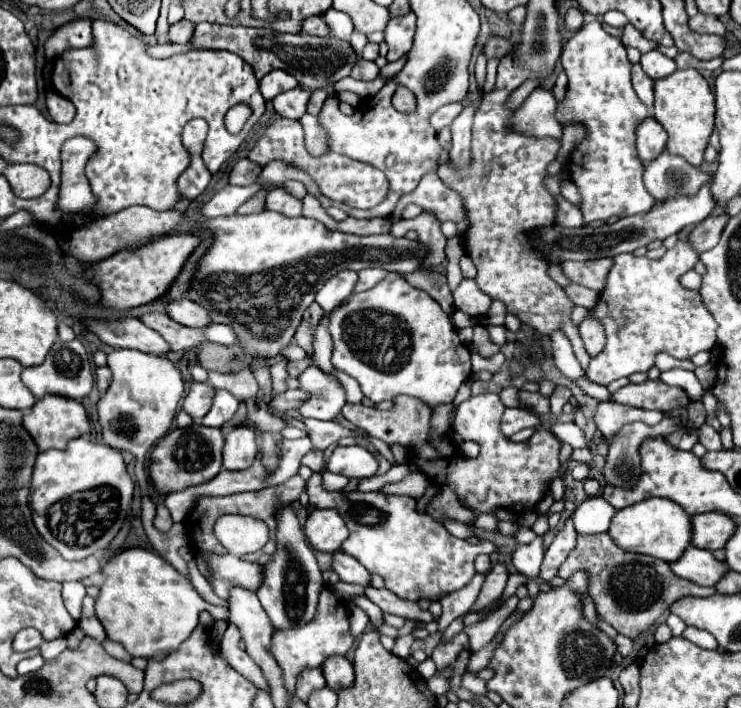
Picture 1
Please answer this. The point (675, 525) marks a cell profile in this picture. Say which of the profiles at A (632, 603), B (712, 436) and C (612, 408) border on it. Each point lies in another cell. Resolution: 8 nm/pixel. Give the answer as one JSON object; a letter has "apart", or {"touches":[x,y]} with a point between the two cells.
{"A":{"touches":[634,551]},"B":"apart","C":"apart"}

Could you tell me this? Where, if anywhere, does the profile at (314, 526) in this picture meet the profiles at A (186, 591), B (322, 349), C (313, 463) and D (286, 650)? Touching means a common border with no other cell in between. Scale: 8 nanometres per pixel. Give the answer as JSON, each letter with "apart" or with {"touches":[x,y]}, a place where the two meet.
{"A":"apart","B":"apart","C":"apart","D":"apart"}

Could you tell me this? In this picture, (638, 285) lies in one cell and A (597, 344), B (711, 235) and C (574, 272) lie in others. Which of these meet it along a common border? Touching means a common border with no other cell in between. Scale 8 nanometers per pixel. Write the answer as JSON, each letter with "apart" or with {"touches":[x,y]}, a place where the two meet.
{"A":{"touches":[603,331]},"B":{"touches":[690,243]},"C":{"touches":[607,276]}}

